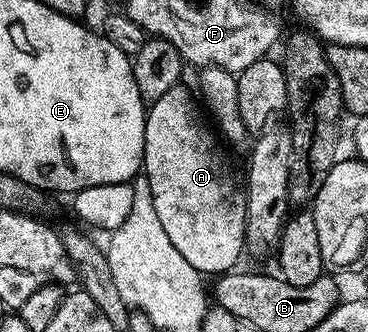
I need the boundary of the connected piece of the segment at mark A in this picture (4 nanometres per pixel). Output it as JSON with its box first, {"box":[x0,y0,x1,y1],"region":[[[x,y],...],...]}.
{"box":[143,86,245,274],"region":[[[184,86],[167,90],[163,98],[152,101],[145,113],[145,159],[143,179],[151,186],[151,198],[159,216],[164,233],[171,238],[187,262],[202,274],[224,274],[234,267],[233,264],[243,256],[245,246],[245,198],[242,189],[233,181],[229,160],[221,149],[222,141],[203,115],[198,97],[193,96]]]}

